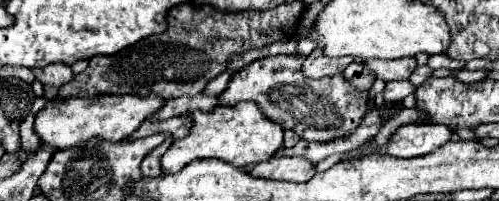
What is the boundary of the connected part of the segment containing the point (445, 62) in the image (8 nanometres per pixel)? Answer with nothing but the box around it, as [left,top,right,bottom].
[427,54,463,70]

